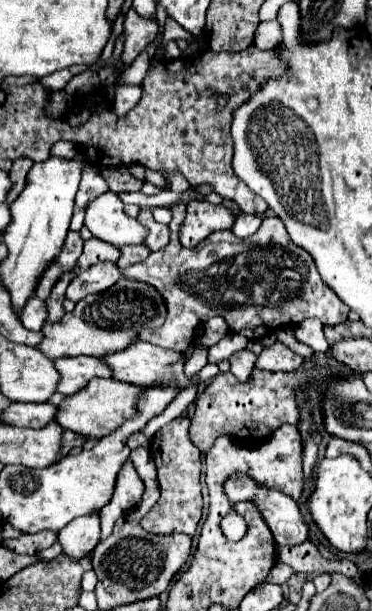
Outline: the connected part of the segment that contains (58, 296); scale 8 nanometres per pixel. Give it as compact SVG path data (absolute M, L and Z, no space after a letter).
M74 269L72 273L66 273L64 277L66 277L68 281L62 281L64 277L60 277L60 281L52 287L50 297L46 299L48 321L60 321L60 319L62 319L62 315L64 315L64 307L62 307L62 301L64 301L64 291L66 291L66 287L68 287L68 283L72 281L72 277L74 277L74 273L76 273L76 271L78 271L78 269Z

